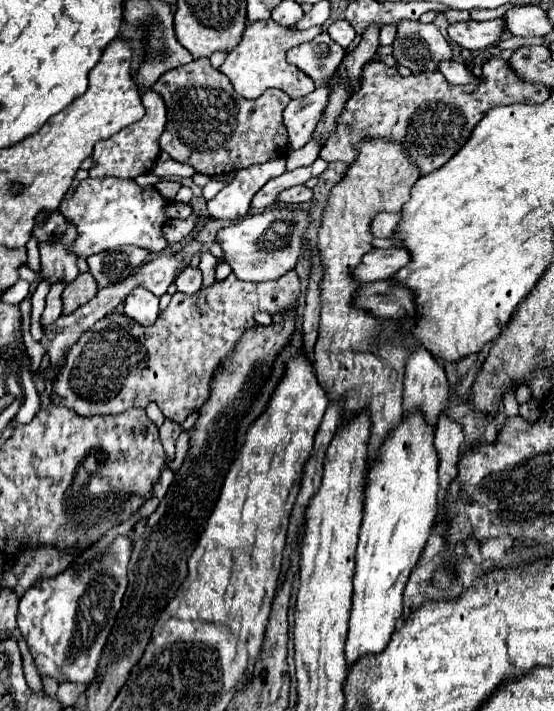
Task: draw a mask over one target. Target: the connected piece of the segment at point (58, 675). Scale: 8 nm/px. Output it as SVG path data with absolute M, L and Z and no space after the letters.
M116 537L114 543L106 549L106 553L94 559L90 565L84 565L80 569L66 569L54 579L44 579L36 583L24 593L24 597L20 599L20 609L18 609L18 629L28 643L30 655L36 663L40 677L50 677L58 683L64 683L64 681L90 683L94 679L100 653L112 631L112 625L116 621L124 591L128 585L126 567L130 561L130 553L132 553L130 539Z

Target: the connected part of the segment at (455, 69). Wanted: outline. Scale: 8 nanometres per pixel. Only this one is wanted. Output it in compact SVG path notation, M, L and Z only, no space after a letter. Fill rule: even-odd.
M442 61L442 63L438 63L438 69L442 71L442 75L450 83L476 83L478 81L474 77L474 73L466 65L462 65L458 61Z

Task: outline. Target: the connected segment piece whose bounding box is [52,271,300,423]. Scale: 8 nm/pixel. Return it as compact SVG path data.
M296 271L264 283L248 283L230 273L224 281L214 281L210 287L202 287L192 295L174 293L168 307L160 311L156 323L150 327L138 325L124 313L106 315L68 351L66 363L54 379L52 401L74 409L78 415L118 415L128 407L146 407L150 401L156 401L164 417L182 423L194 409L200 409L208 401L214 373L222 367L222 361L234 353L242 335L258 327L254 313L266 311L274 315L276 311L282 313L294 309L298 297L300 279Z

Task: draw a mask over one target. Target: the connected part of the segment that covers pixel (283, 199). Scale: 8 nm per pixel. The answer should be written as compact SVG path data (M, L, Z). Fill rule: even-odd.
M304 185L290 187L290 189L282 191L280 197L278 197L280 203L290 203L290 205L300 205L300 203L306 203L310 199L312 199L312 189L304 187Z

